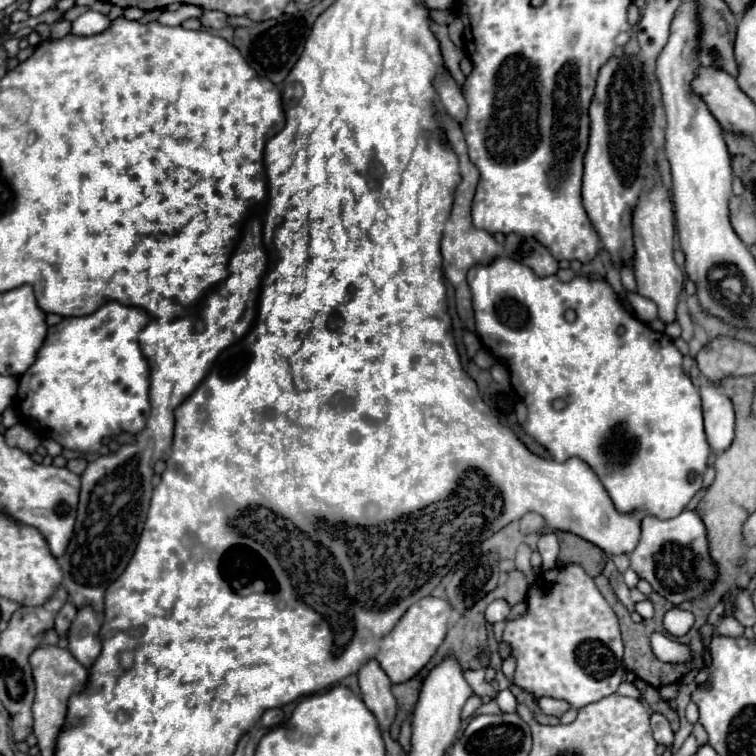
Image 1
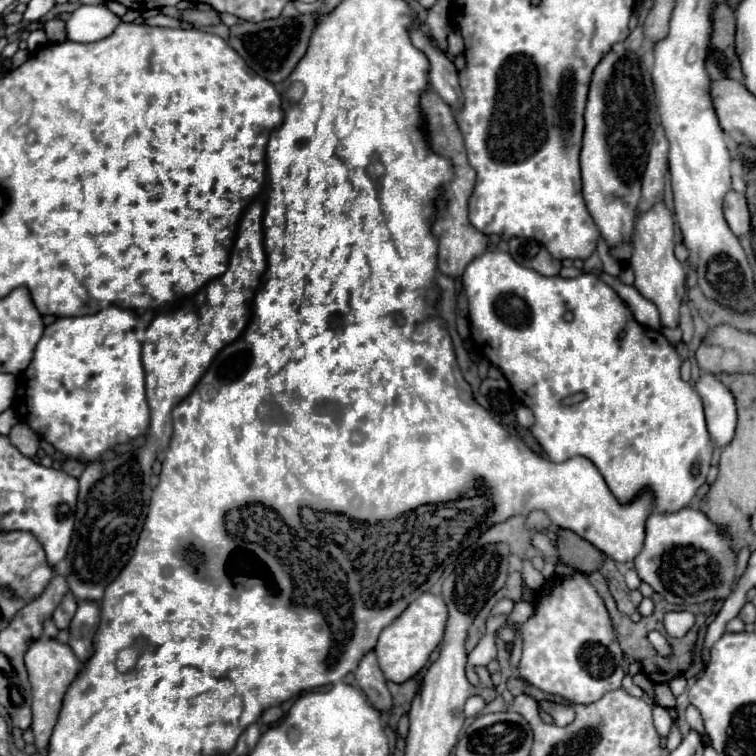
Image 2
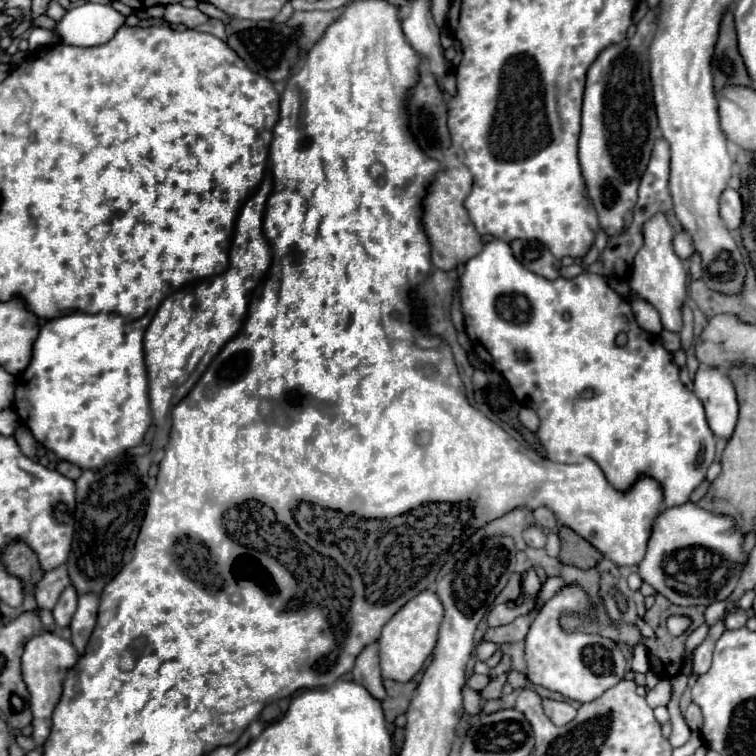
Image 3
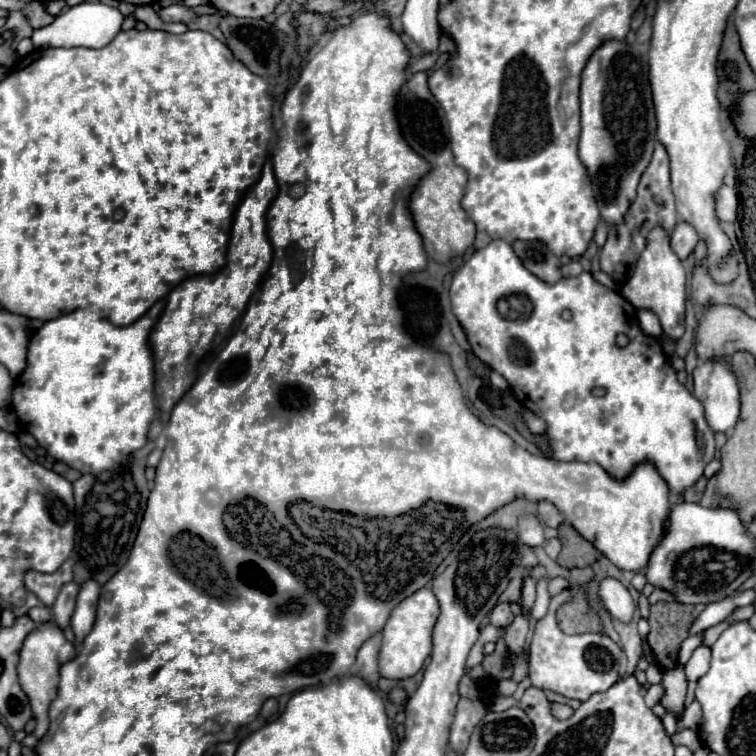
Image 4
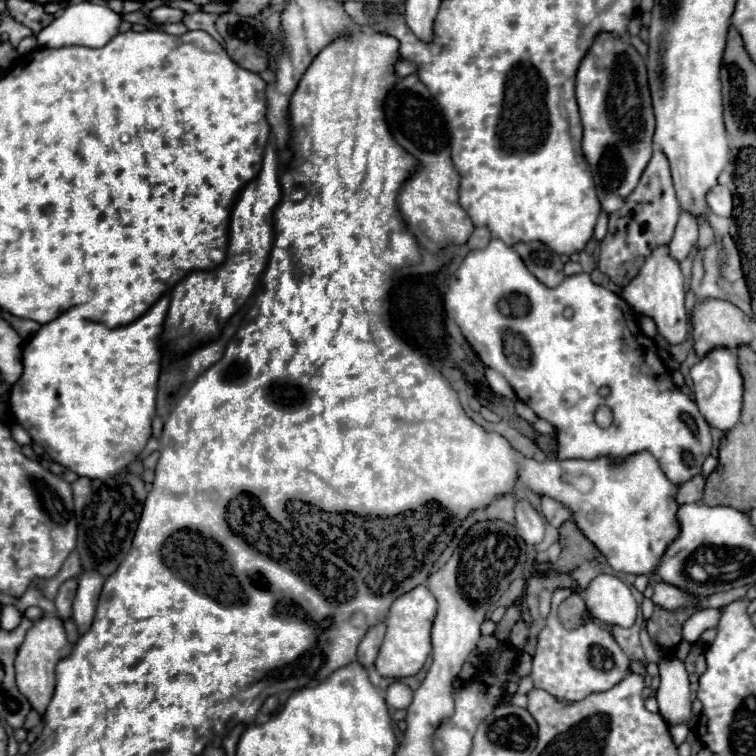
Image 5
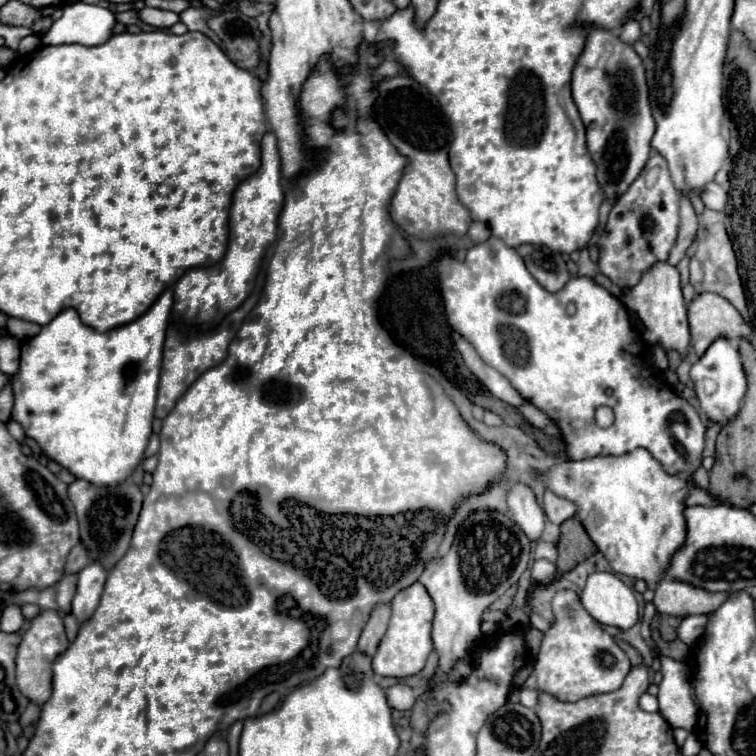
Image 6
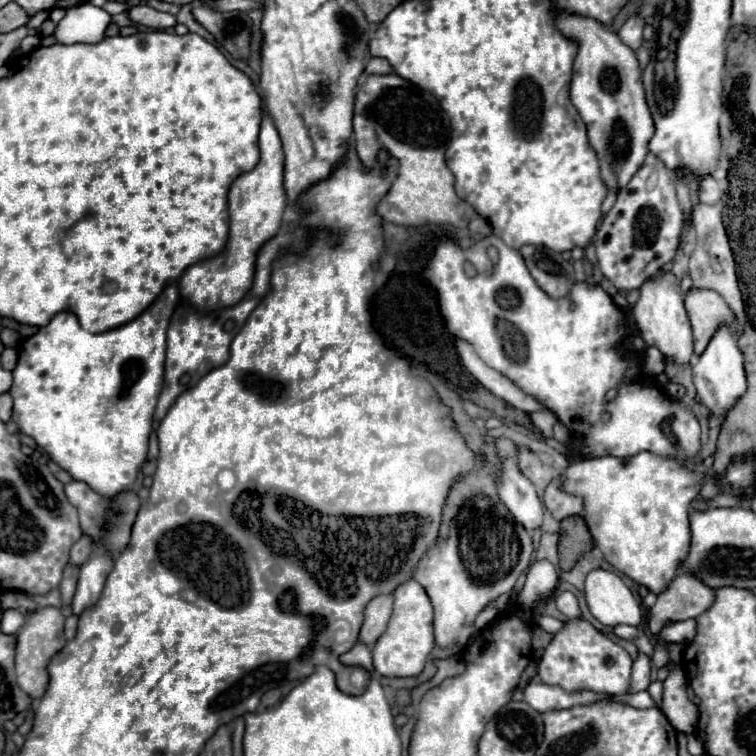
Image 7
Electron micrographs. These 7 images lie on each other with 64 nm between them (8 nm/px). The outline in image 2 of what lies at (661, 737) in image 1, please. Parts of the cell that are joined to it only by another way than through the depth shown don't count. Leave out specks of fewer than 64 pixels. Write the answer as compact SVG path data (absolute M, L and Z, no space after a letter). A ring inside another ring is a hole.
M654 706L654 726L656 726L656 730L658 730L658 734L660 734L662 738L668 736L670 726L672 726L672 718L670 718L670 714L668 714L666 708Z

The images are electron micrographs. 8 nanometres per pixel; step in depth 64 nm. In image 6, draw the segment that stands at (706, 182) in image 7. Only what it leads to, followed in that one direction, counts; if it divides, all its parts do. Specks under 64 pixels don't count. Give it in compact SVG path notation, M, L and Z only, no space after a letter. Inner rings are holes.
M710 182L706 184L706 188L702 190L702 202L706 208L712 208L712 210L724 210L726 208L726 202L728 202L728 192L716 184L716 182Z

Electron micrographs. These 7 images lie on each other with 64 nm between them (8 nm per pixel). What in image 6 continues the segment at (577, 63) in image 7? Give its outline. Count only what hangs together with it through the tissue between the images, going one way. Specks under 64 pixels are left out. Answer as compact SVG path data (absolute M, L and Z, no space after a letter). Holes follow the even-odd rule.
M588 26L584 50L572 72L572 96L586 126L586 144L598 168L598 182L604 196L614 202L642 172L654 136L654 118L640 56L616 32Z

